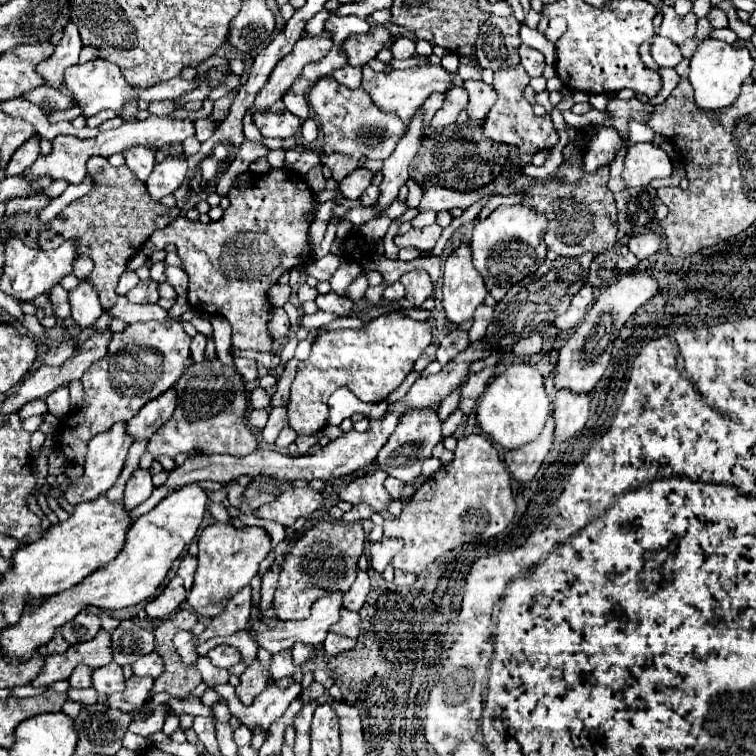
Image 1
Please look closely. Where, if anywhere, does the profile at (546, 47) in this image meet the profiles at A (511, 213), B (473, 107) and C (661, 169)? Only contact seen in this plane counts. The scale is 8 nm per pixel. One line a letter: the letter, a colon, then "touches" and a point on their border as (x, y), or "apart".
A: apart
B: apart
C: apart

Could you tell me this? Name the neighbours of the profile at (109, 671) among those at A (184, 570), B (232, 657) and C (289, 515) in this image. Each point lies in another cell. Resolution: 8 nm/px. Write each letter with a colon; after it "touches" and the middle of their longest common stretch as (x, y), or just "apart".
A: apart
B: apart
C: apart

